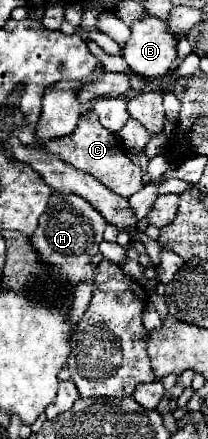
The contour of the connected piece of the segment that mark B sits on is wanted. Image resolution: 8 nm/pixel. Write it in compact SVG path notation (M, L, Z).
M144 16L130 30L132 36L122 48L128 66L144 78L164 76L178 58L178 36L168 32L168 20Z

